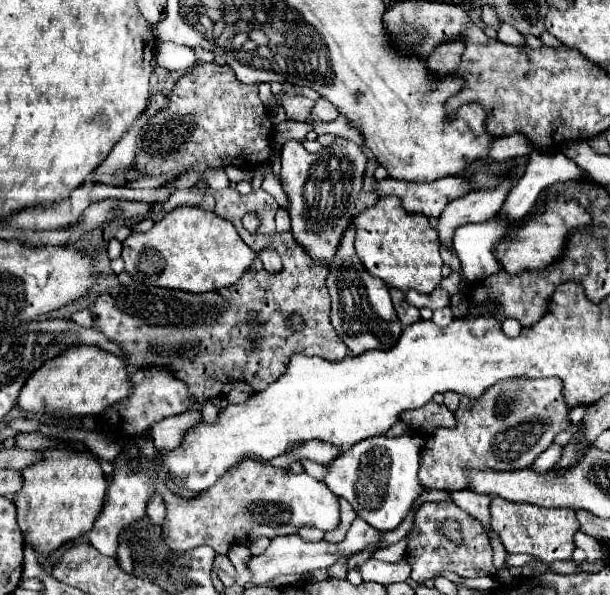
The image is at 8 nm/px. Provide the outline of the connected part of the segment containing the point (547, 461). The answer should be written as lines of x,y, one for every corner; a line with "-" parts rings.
553,443
536,459
536,461
534,461
531,467
535,471
540,471
540,473
548,471
548,469
551,469
555,464
559,462
562,454
562,449
562,446

